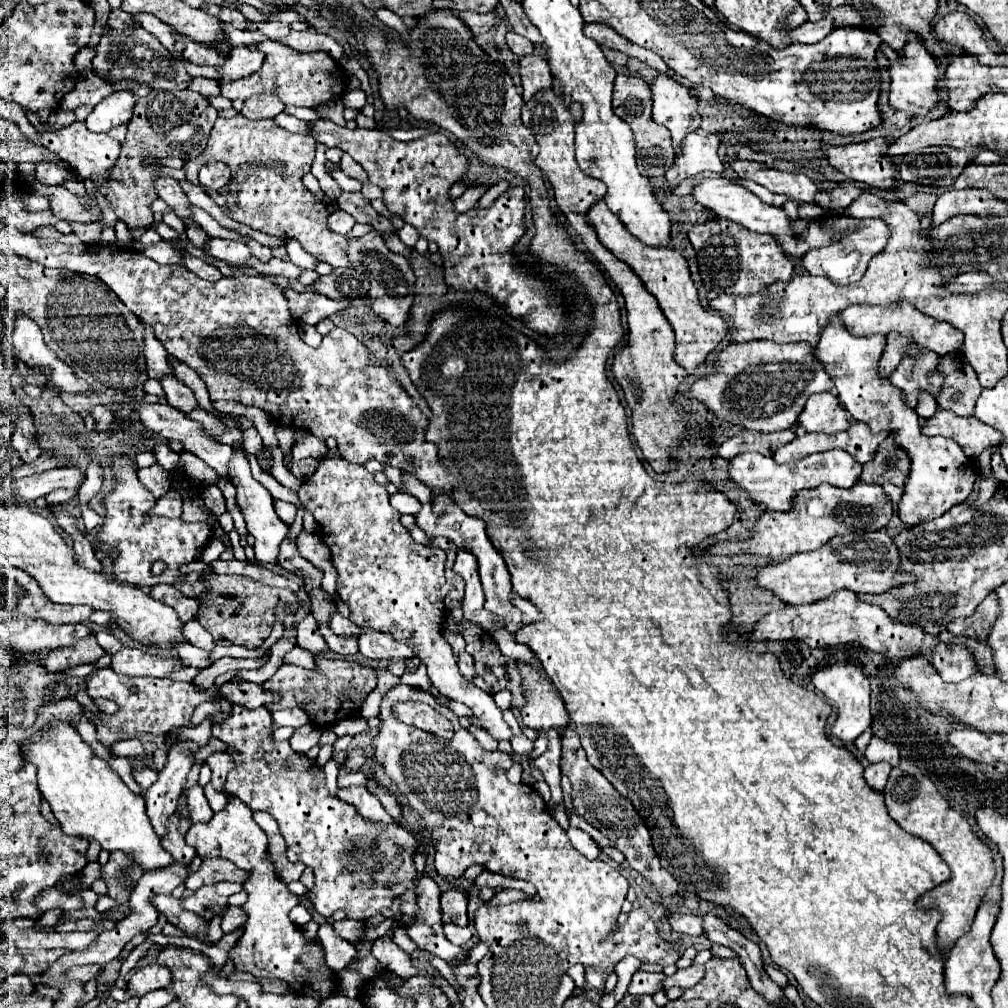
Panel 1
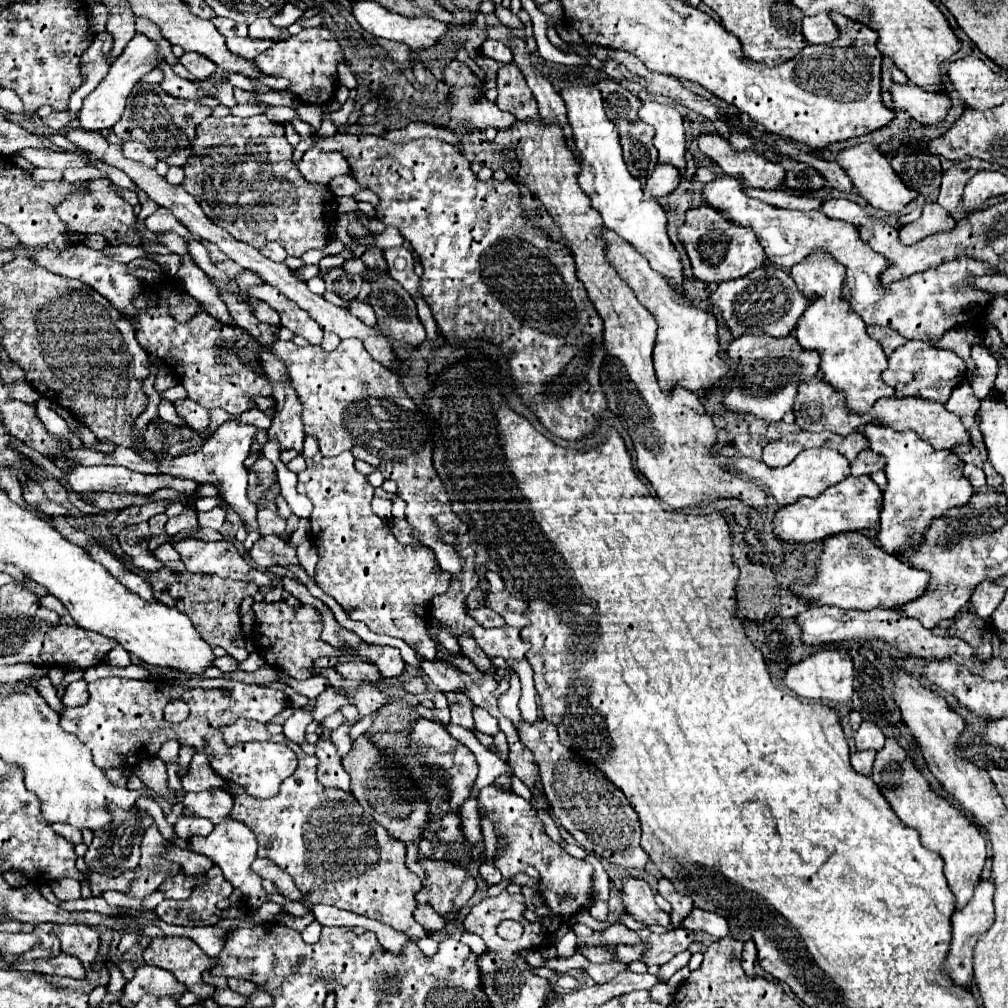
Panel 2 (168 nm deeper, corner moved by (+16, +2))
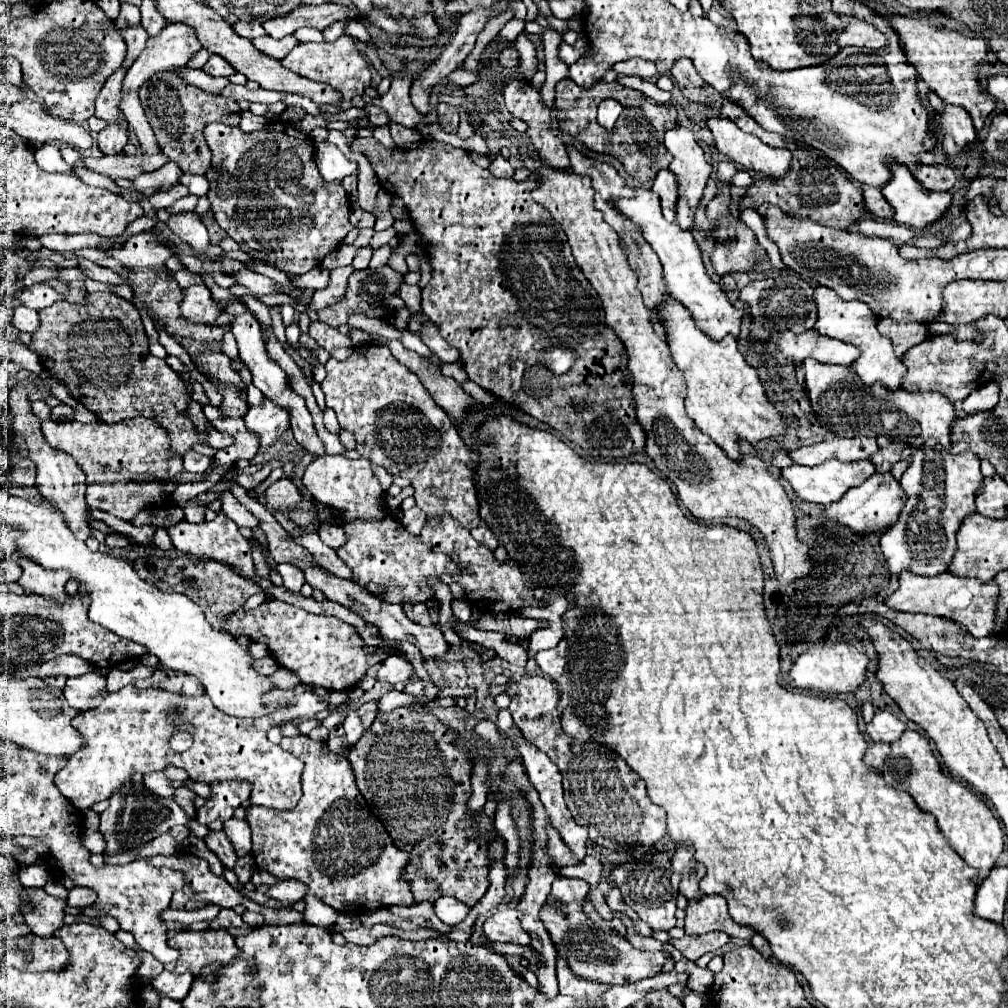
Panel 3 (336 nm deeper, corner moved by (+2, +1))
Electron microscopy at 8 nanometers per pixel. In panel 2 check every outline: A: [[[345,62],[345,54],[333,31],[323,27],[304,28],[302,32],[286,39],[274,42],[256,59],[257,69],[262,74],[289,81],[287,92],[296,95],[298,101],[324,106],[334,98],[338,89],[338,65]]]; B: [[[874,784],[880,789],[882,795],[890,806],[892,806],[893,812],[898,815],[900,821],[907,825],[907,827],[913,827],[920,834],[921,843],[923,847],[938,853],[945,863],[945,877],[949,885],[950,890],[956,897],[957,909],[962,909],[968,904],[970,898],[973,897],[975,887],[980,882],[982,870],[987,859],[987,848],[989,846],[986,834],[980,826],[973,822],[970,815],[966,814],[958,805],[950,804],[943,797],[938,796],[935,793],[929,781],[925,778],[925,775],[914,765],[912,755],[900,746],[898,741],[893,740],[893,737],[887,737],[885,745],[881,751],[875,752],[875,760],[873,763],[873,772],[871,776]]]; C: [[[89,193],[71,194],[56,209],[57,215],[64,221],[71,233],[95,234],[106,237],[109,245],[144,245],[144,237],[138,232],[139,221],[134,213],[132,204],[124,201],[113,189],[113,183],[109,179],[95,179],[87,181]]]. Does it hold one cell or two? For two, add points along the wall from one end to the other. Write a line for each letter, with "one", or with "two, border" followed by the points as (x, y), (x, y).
A: one
B: one
C: one

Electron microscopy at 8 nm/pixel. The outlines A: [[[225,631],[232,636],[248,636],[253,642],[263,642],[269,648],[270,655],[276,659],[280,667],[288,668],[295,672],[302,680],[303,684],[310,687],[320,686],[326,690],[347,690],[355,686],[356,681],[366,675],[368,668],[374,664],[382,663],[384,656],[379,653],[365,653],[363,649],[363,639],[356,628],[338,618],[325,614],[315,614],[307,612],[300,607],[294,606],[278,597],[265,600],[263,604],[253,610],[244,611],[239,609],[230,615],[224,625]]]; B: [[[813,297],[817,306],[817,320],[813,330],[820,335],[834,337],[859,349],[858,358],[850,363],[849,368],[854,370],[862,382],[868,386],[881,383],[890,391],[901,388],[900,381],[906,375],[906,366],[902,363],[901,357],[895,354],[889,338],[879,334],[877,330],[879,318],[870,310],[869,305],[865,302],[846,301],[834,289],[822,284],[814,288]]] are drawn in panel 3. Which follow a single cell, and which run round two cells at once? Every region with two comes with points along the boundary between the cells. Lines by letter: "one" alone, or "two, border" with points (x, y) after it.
A: one
B: one

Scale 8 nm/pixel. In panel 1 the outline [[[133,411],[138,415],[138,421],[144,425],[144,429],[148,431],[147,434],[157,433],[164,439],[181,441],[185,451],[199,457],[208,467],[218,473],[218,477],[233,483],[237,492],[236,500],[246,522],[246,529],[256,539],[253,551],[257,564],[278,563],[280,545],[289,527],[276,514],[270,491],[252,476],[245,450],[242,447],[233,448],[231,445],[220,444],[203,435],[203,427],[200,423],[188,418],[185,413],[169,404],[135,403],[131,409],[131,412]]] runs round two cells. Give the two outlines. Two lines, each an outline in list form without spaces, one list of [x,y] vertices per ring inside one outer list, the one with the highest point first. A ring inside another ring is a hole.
[[[135,403],[131,409],[131,412],[133,411],[138,415],[138,421],[144,425],[144,429],[148,431],[147,434],[157,433],[164,439],[181,441],[185,451],[199,457],[208,467],[218,473],[218,477],[229,481],[229,463],[235,456],[235,448],[231,447],[231,445],[220,444],[203,435],[203,427],[200,426],[200,423],[188,418],[185,413],[169,404]]]
[[[242,447],[235,448],[235,456],[229,463],[229,480],[236,489],[236,500],[246,522],[246,529],[256,539],[253,551],[257,564],[278,563],[280,545],[288,533],[289,527],[276,514],[270,491],[252,476],[248,458]]]

